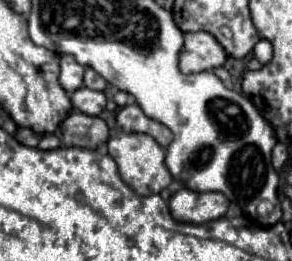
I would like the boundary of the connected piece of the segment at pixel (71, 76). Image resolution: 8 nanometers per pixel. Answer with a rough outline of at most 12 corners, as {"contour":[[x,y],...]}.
{"contour":[[60,57],[60,85],[68,95],[82,87],[84,65]]}

